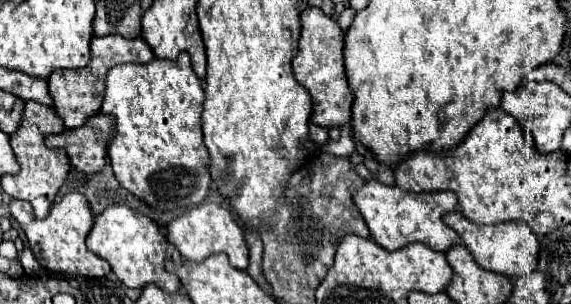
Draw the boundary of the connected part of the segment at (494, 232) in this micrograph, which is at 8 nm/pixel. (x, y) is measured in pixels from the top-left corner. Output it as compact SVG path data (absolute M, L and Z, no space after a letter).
M452 211L444 217L444 223L452 227L462 243L468 247L468 251L474 255L474 261L486 269L500 275L510 277L524 277L538 265L538 239L536 233L530 229L528 223L522 221L508 221L508 223L496 223L496 225L474 225L470 223L460 211Z

